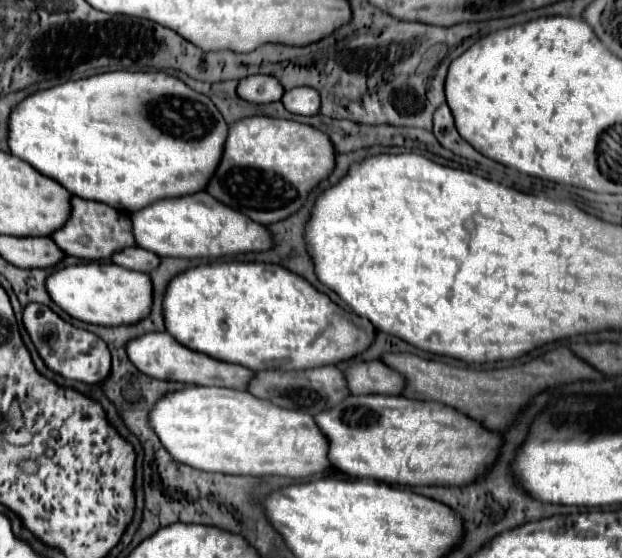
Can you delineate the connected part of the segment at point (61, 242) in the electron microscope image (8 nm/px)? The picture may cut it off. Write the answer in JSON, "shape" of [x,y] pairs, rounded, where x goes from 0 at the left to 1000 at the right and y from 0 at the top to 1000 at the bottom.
{"shape":[[[114,353],[114,385],[101,407],[82,418],[82,428],[105,457],[117,457],[127,464],[175,464],[178,453],[198,443],[217,439],[214,421],[207,418],[207,385],[188,378],[169,364],[140,360],[127,353]]]}

